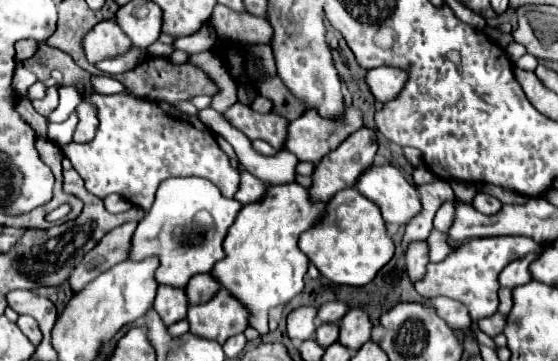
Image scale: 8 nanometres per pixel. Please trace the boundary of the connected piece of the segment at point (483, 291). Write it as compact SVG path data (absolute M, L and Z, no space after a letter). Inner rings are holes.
M523 236L473 238L473 240L453 248L453 252L445 260L441 260L437 264L429 262L425 276L421 280L417 280L417 292L423 298L447 296L453 300L461 300L469 308L473 322L479 322L479 320L497 312L497 306L499 306L497 292L499 292L501 270L509 262L513 262L513 260L517 260L529 252L535 252L537 248L539 248L539 244L535 240L529 240Z

